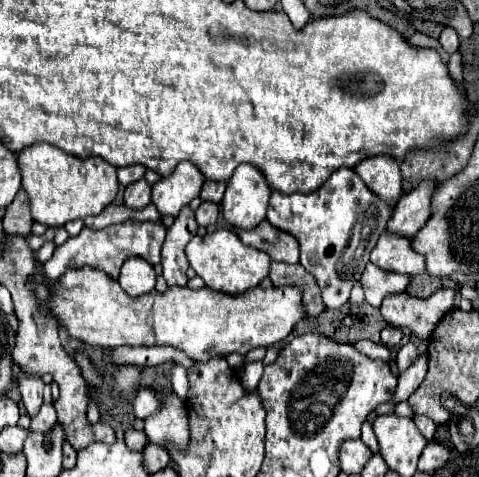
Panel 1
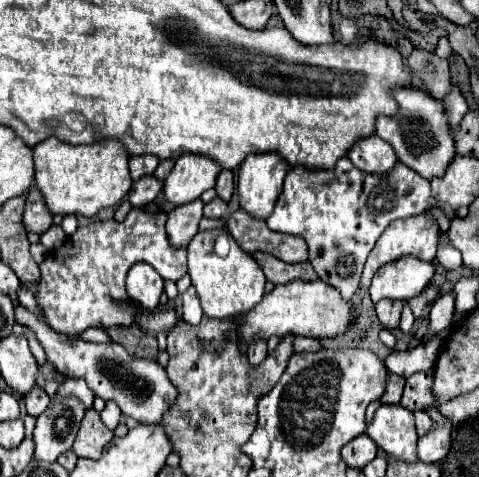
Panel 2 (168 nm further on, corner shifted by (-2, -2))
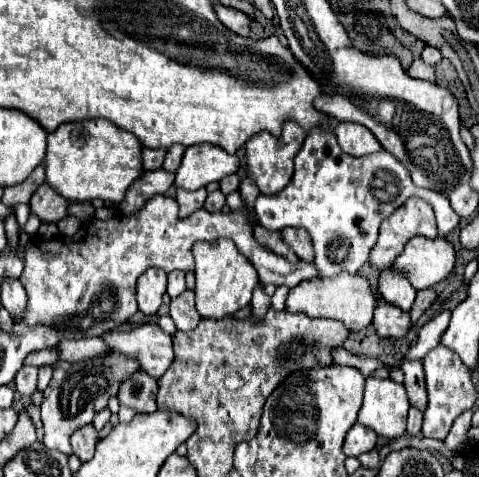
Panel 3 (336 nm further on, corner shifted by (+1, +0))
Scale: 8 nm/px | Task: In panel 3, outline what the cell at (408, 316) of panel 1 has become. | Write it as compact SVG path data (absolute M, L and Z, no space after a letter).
M379 300L377 308L375 308L375 318L373 324L379 332L379 336L383 338L403 338L411 326L409 314L401 312L397 306Z

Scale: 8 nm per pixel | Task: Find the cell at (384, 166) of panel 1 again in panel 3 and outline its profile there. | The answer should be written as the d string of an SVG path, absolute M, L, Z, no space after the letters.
M339 122L335 128L335 136L339 146L349 154L349 156L367 156L373 152L379 152L383 146L379 140L361 124L355 122Z

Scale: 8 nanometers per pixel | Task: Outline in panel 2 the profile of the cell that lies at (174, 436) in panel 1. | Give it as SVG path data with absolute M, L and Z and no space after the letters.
M22 304L16 306L16 322L28 326L36 334L36 340L44 348L46 360L54 366L54 370L68 378L84 378L88 386L96 392L96 396L104 400L114 400L124 416L132 416L142 424L160 424L162 414L176 400L176 388L168 382L168 376L164 374L164 368L160 364L152 360L138 360L116 342L96 344L64 338L64 334L54 332L44 320L40 320Z

